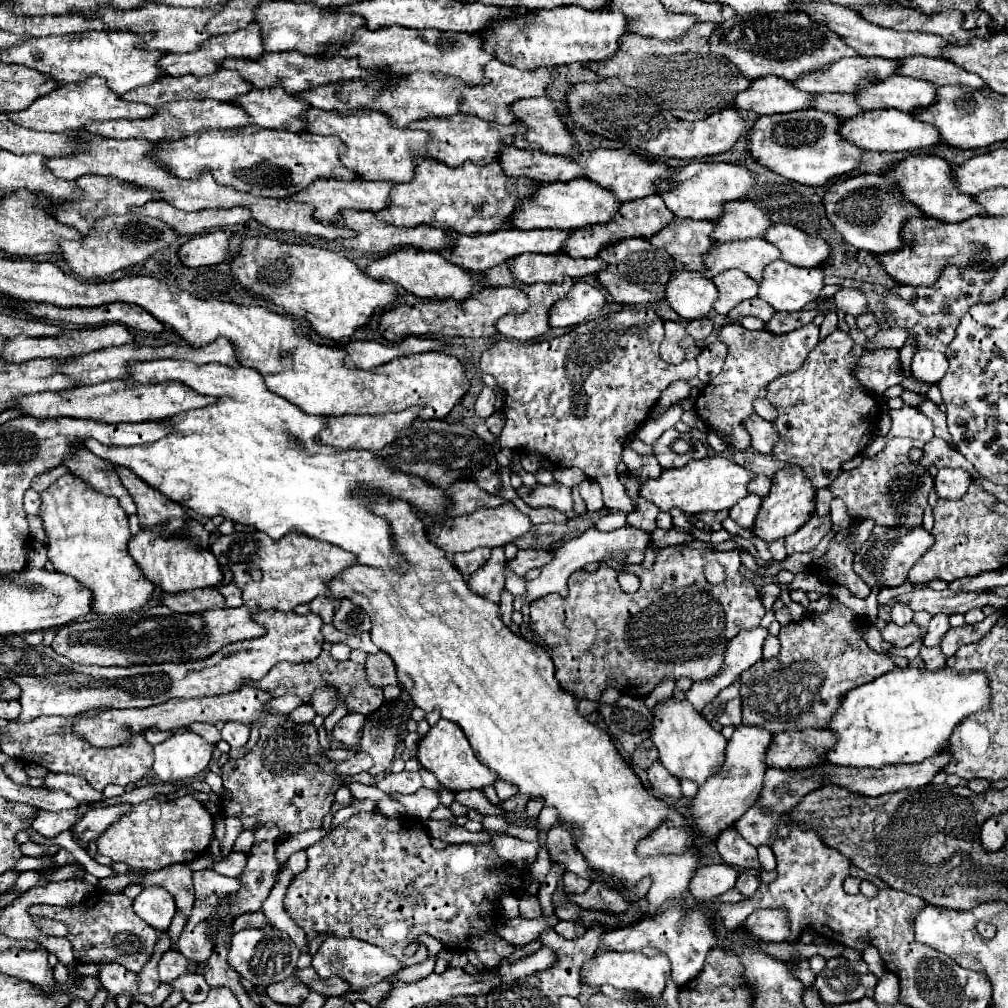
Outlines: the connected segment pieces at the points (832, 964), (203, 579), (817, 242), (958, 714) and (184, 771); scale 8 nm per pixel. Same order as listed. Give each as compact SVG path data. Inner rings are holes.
M834 957L816 975L816 989L828 1005L852 1003L866 997L868 989L874 989L878 977L868 969L868 965L858 959L850 961L846 957Z
M172 518L160 527L142 529L136 537L130 539L128 551L134 557L136 565L142 569L144 577L164 593L182 593L192 589L216 587L218 583L222 583L222 571L218 567L216 557L212 555L212 551L202 549L195 541L178 537L176 533L182 527L184 519Z
M774 225L774 229L766 233L766 241L782 251L784 261L798 267L822 267L832 255L828 241L818 235L802 233L792 225Z
M942 667L938 671L932 669L892 669L880 675L876 681L870 681L858 689L852 689L838 713L834 713L834 721L828 725L830 731L838 733L840 741L834 745L834 751L826 755L834 765L850 765L850 767L886 767L896 763L920 763L928 757L938 755L944 745L950 741L950 735L958 723L966 717L986 709L992 705L990 681L984 671L958 671L952 667Z
M178 733L154 747L154 775L164 783L196 777L212 759L212 745L196 733Z

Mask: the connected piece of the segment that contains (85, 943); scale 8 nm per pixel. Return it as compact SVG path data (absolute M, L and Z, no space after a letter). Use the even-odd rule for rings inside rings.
M96 891L96 895L88 897L80 905L68 905L68 907L32 905L28 913L44 915L44 917L66 923L68 939L74 947L74 957L78 963L98 963L98 965L118 963L134 973L142 971L142 967L150 961L158 939L166 933L142 921L132 909L132 899L128 899L124 893Z

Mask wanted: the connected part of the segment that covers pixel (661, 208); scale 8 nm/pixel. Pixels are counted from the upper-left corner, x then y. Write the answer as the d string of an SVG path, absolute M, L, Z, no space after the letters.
M650 195L650 197L644 197L644 199L638 199L638 201L630 201L630 203L622 203L622 209L618 211L618 217L614 217L614 221L610 223L600 223L600 225L590 225L590 229L578 229L578 231L572 231L570 235L570 241L566 243L566 253L570 257L598 257L598 253L604 249L604 247L610 247L622 239L628 239L628 237L652 237L656 235L660 229L664 229L666 225L670 225L672 221L676 219L676 215L664 205L662 197L660 195Z

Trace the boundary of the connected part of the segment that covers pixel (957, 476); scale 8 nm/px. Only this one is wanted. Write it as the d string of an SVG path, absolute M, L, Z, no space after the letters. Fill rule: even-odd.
M942 467L934 477L934 491L940 499L962 499L970 483L970 475L962 469Z

